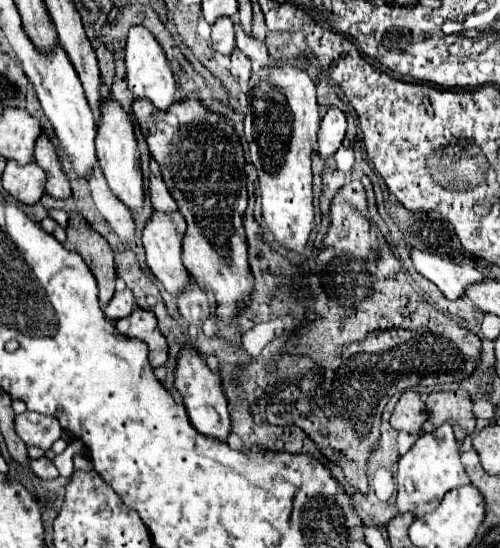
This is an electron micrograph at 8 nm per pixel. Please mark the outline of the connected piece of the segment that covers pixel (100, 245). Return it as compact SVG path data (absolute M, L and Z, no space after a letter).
M78 213L68 217L68 241L66 247L70 251L80 253L84 263L88 263L90 271L94 273L100 289L100 303L106 305L114 295L114 281L116 281L116 269L114 269L114 253L108 245L108 241L92 229L92 225Z

